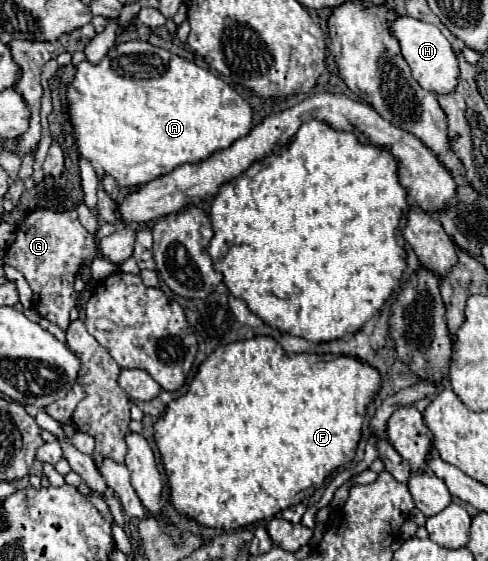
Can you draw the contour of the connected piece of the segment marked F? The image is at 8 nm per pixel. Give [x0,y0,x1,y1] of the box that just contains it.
[153,335,381,531]

